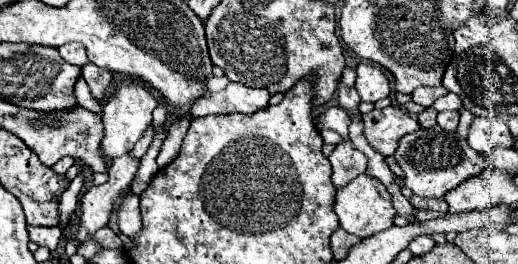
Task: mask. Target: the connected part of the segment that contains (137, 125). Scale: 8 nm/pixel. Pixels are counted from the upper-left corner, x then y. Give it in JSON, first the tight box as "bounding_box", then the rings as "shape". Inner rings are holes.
{"bounding_box":[102,80,158,158],"shape":[[[124,80],[120,82],[106,98],[108,104],[104,104],[104,138],[102,138],[102,152],[108,158],[122,156],[124,152],[130,152],[136,144],[136,140],[144,134],[148,124],[152,122],[152,110],[158,106],[156,98],[146,90],[144,86]]]}

